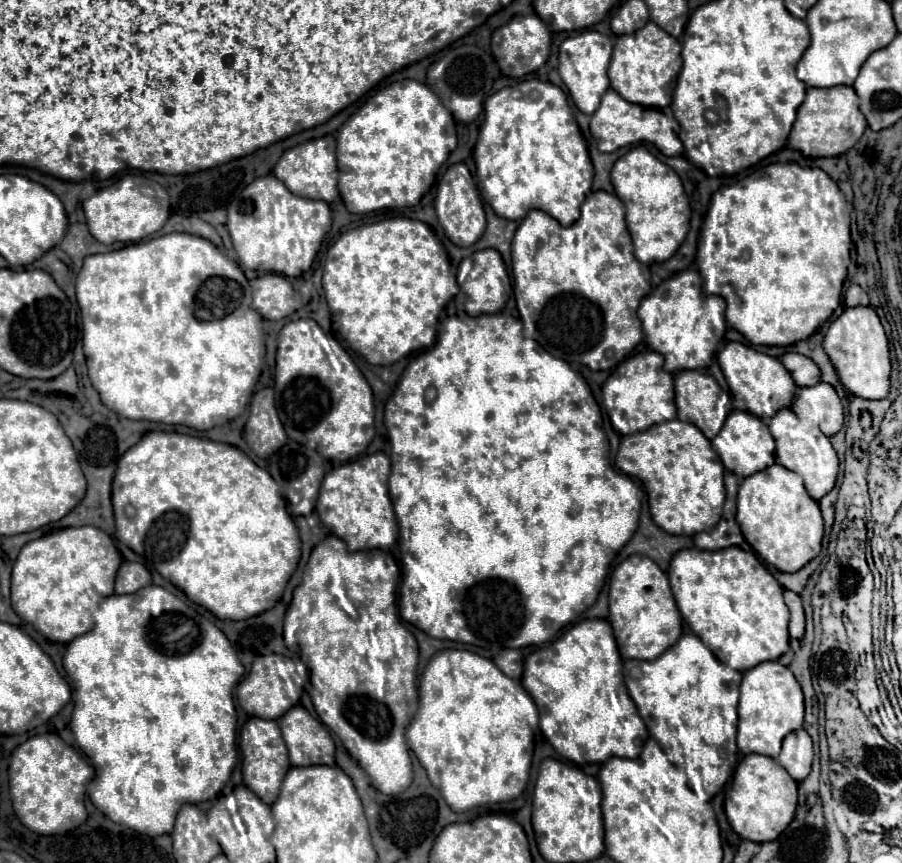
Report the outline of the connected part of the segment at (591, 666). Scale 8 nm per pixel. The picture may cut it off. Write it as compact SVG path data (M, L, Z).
M583 619L579 623L575 623L571 629L567 629L559 639L555 639L553 643L547 643L535 649L527 659L525 659L525 671L523 671L523 679L521 679L523 687L531 693L531 697L537 703L539 709L539 727L545 733L545 737L549 739L549 743L557 749L557 753L577 765L585 765L585 763L605 763L609 757L627 757L627 759L635 759L639 757L645 741L649 739L647 727L641 719L641 715L637 713L637 707L633 705L633 699L629 697L627 689L625 689L625 681L623 681L623 673L621 673L621 655L617 653L617 643L613 637L613 629L609 625L609 621L605 619Z

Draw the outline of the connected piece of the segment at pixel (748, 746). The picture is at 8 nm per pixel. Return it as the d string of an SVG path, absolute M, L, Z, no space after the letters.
M763 661L743 673L739 689L739 725L737 725L737 747L741 753L761 753L777 759L783 739L803 727L803 691L789 671L777 661Z

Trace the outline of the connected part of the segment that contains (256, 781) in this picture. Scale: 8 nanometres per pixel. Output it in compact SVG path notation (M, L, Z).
M251 717L239 735L239 749L243 755L243 783L267 805L271 805L281 789L281 781L285 777L285 773L289 771L289 755L287 755L287 747L285 741L281 737L281 729L275 721L269 719L259 719L259 717Z

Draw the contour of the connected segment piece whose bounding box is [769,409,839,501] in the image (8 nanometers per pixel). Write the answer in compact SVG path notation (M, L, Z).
M791 409L777 411L769 423L769 431L777 445L777 463L787 467L793 473L799 473L805 481L807 493L815 501L825 497L833 489L835 479L837 479L837 469L839 469L839 461L829 437L823 435L821 429L817 429L815 425L803 423Z

